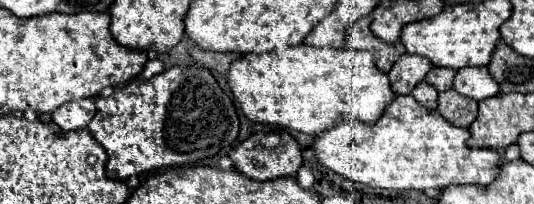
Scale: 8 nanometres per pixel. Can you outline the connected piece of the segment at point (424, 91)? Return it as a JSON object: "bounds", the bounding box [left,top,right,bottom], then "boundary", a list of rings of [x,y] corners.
{"bounds":[412,82,438,110],"boundary":[[[420,82],[414,90],[412,96],[428,110],[436,110],[436,100],[438,100],[438,92],[436,88],[432,88],[428,82]]]}

